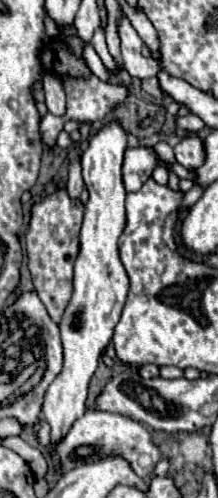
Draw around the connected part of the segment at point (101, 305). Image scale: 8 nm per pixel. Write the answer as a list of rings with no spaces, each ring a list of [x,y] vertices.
[[[110,120],[104,122],[102,128],[90,138],[88,148],[82,154],[82,176],[88,186],[90,200],[84,210],[84,224],[80,232],[80,254],[74,264],[74,292],[60,322],[64,364],[62,372],[48,386],[42,406],[44,420],[52,426],[50,454],[56,462],[58,456],[54,454],[54,446],[58,444],[58,438],[66,436],[66,430],[70,430],[74,420],[78,420],[86,412],[88,382],[96,372],[102,350],[112,340],[114,326],[120,320],[126,294],[130,288],[128,274],[118,256],[118,238],[122,234],[122,226],[126,224],[124,214],[126,190],[122,186],[122,158],[126,144],[128,138],[120,120]]]

